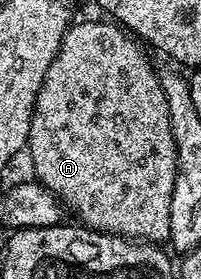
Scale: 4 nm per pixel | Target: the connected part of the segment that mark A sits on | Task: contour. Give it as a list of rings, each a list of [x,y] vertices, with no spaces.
[[[80,20],[77,26],[76,23],[69,25],[36,97],[36,107],[32,110],[32,127],[26,150],[27,153],[32,153],[32,166],[36,169],[35,181],[49,190],[54,197],[59,198],[67,209],[69,206],[80,217],[77,219],[89,230],[100,230],[104,234],[118,234],[129,240],[164,244],[170,239],[170,208],[176,183],[176,141],[172,135],[170,108],[162,92],[157,67],[154,68],[148,63],[143,49],[145,50],[145,47],[131,33],[125,32],[111,20]]]

